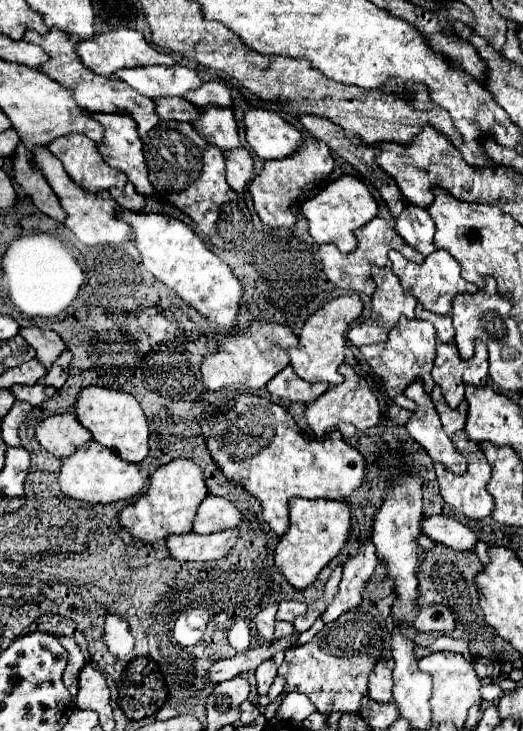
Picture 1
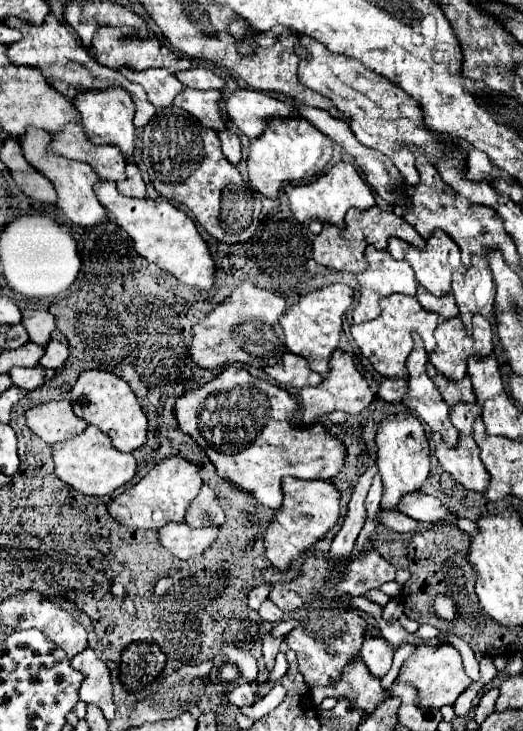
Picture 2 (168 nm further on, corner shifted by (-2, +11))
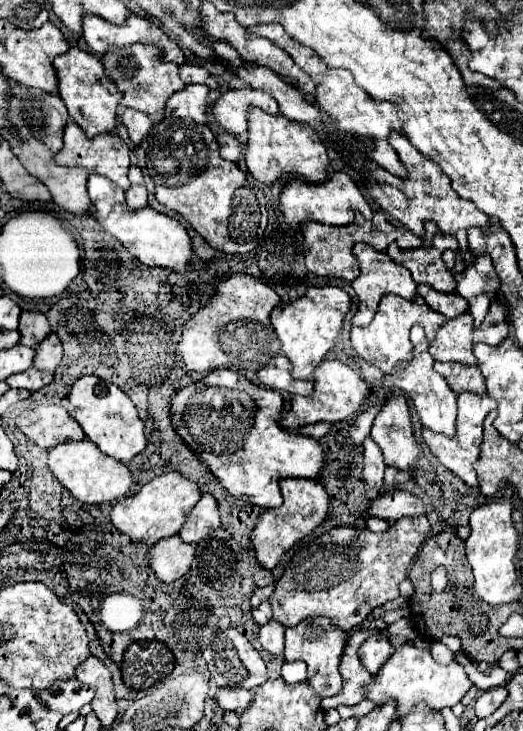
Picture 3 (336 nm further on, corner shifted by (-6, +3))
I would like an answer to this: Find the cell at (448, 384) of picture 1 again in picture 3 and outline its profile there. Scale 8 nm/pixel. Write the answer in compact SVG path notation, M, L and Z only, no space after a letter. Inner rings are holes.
M464 313L462 317L448 319L442 329L438 329L436 339L430 343L430 355L434 361L476 365L472 353L472 317Z

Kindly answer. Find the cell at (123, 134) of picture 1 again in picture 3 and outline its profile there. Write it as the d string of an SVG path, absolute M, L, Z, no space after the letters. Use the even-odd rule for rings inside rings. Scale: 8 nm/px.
M70 47L68 53L54 59L54 67L58 69L58 91L68 107L68 115L82 127L86 137L94 139L100 133L116 133L122 93L118 93L116 83L106 75L106 67L100 57L82 51L80 47Z

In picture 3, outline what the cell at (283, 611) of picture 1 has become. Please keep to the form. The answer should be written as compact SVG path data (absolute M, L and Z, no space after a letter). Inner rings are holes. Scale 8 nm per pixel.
M426 517L398 519L384 533L372 533L368 529L358 529L358 533L354 533L354 527L334 527L330 531L322 533L310 545L296 551L292 555L292 559L286 563L282 577L276 583L272 597L268 599L274 609L274 619L278 623L282 623L284 627L294 627L300 621L304 621L306 617L324 615L324 617L330 617L334 621L334 625L338 625L340 629L352 631L372 613L372 609L380 607L382 603L386 603L390 599L396 599L400 595L398 585L408 575L412 559L418 553L422 541L428 537L428 533L430 533L430 523Z

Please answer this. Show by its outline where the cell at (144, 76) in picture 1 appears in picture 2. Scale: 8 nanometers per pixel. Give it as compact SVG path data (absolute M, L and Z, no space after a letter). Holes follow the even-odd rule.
M98 29L98 33L92 39L92 47L98 51L96 61L104 67L110 69L134 69L134 71L144 71L150 67L162 67L168 69L170 73L182 71L182 69L190 69L192 61L174 53L172 49L168 49L166 45L162 45L162 41L156 37L156 33L150 31L150 41L122 41L122 31L120 29Z

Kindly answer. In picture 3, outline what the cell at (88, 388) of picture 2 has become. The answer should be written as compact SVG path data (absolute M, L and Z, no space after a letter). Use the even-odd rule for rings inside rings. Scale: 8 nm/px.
M92 375L92 377L80 377L68 395L70 407L68 413L80 423L86 437L96 443L102 453L120 459L130 461L134 455L138 455L146 447L146 435L144 435L144 421L138 415L138 409L130 401L130 397L116 385Z

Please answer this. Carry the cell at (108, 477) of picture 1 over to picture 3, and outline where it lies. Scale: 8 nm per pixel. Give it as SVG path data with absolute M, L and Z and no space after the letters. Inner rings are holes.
M92 441L82 443L62 443L50 449L48 465L58 481L82 503L116 503L126 497L130 489L130 469L126 463L104 455Z

